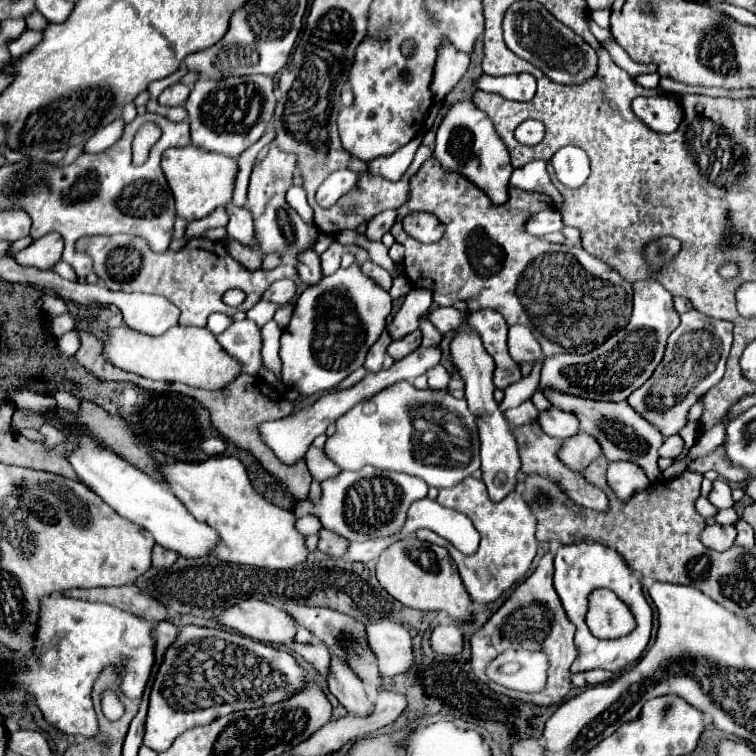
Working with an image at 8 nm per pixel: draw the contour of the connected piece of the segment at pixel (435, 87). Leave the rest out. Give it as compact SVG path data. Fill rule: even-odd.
M441 42L441 50L435 62L435 74L431 82L435 102L443 100L443 96L461 80L469 66L469 56L461 54L461 50L453 50L449 42Z

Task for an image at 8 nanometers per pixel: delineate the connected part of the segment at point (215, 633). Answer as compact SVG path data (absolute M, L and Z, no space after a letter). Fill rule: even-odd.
M183 626L175 642L165 650L163 662L157 670L157 676L151 686L149 696L149 712L147 712L147 730L143 744L155 752L163 752L171 746L171 742L189 728L209 724L225 714L237 710L259 708L267 704L281 702L297 692L303 684L305 670L295 662L295 658L287 650L277 650L269 644L257 642L253 638L225 632L217 628L199 628L199 626Z

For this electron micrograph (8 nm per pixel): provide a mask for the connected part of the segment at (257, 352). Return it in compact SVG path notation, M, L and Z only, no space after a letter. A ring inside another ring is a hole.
M233 322L229 330L217 336L221 348L239 362L241 372L255 376L261 366L261 332L255 322Z

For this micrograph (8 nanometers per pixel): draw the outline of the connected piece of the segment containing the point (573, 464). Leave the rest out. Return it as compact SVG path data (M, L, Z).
M583 432L575 434L573 438L563 440L561 448L559 448L559 458L565 466L569 466L569 470L573 472L581 472L585 466L589 466L589 462L593 462L597 456L601 454L601 448L597 446L595 438L585 436Z

